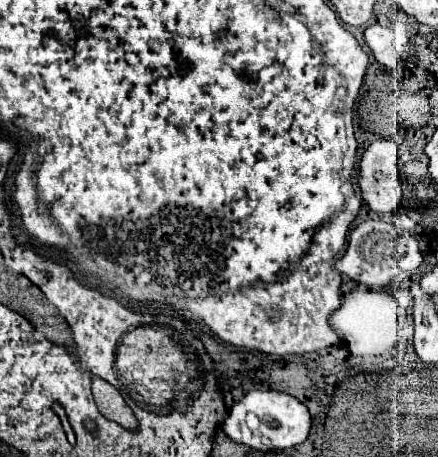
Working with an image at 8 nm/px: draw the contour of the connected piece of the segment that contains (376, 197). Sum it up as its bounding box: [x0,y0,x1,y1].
[359,134,403,214]

